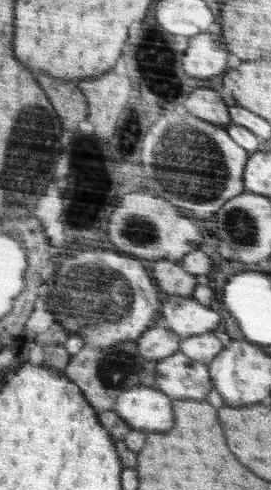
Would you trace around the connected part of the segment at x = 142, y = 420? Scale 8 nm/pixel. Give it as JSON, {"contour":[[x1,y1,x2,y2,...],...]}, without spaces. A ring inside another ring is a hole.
{"contour":[[140,385,129,391,123,392,115,404,114,411,132,428,141,430,146,434,149,432,161,432,169,430,175,424,175,412,173,412,175,401,169,399,165,393,156,390,154,387]]}

